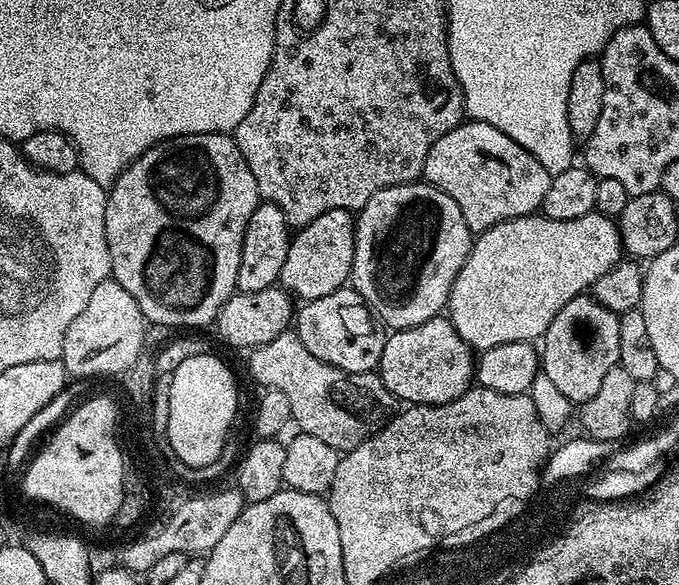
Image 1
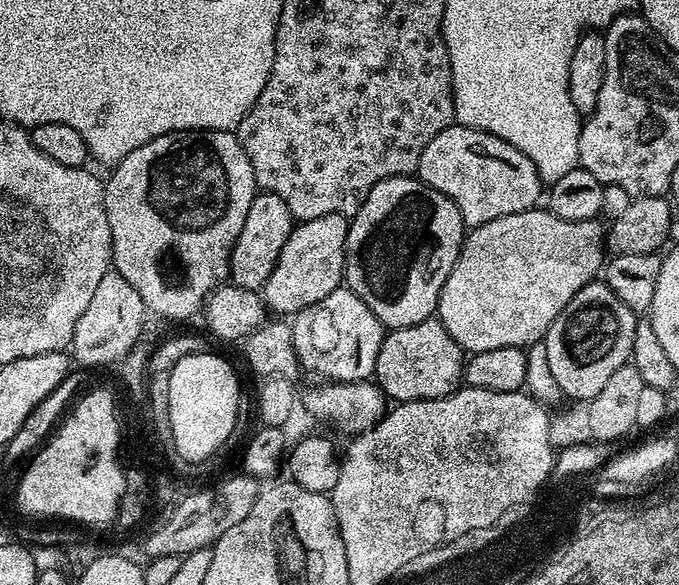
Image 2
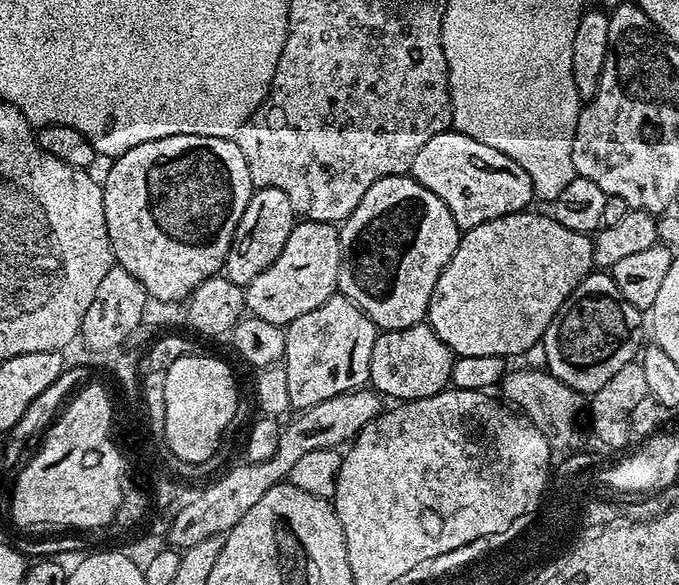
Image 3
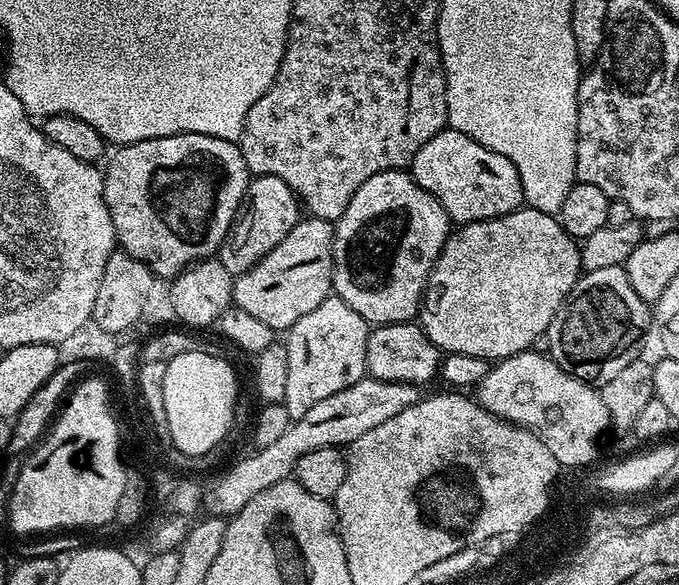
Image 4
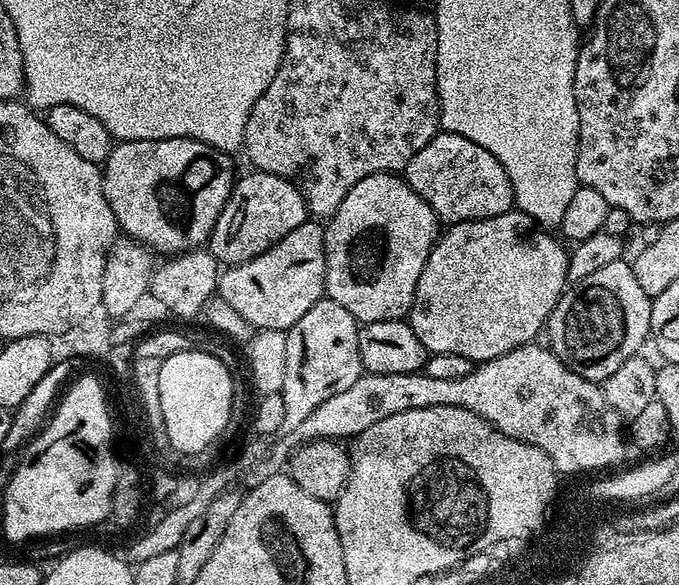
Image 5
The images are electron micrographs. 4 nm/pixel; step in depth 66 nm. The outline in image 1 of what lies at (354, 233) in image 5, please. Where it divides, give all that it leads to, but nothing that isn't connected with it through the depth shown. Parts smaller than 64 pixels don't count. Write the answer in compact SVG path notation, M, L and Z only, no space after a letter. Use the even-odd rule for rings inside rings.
M427 182L395 184L389 188L378 190L378 194L374 194L374 198L370 198L366 202L366 206L359 209L355 221L356 245L354 246L354 262L352 263L350 284L378 317L379 323L387 326L389 329L399 330L402 328L413 328L422 322L426 322L430 318L441 315L441 313L445 311L448 295L454 286L454 278L458 278L458 274L470 254L474 239L474 233L466 226L466 218L462 218L462 210L458 210L458 202L454 202L454 198L450 198L450 194L438 190Z

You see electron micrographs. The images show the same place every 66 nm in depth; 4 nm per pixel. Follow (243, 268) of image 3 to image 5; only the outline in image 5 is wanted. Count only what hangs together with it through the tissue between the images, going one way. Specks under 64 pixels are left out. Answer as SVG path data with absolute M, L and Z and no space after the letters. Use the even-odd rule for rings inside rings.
M255 170L249 173L249 176L241 180L239 177L233 183L230 198L226 206L222 206L222 214L218 214L218 222L214 224L206 245L208 251L224 266L258 258L258 254L270 250L278 241L286 238L290 230L302 226L310 216L304 195L291 180Z

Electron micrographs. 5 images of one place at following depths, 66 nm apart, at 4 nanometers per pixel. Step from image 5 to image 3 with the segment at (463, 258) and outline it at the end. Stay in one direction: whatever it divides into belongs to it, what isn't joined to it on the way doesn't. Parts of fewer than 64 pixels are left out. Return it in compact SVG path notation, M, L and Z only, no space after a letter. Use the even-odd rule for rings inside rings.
M532 211L515 212L467 229L461 235L450 262L442 270L430 298L426 322L456 356L494 354L505 358L523 357L530 346L543 341L544 331L550 326L556 311L593 271L593 237L589 233L566 230L566 226L553 220L551 215L539 216Z

